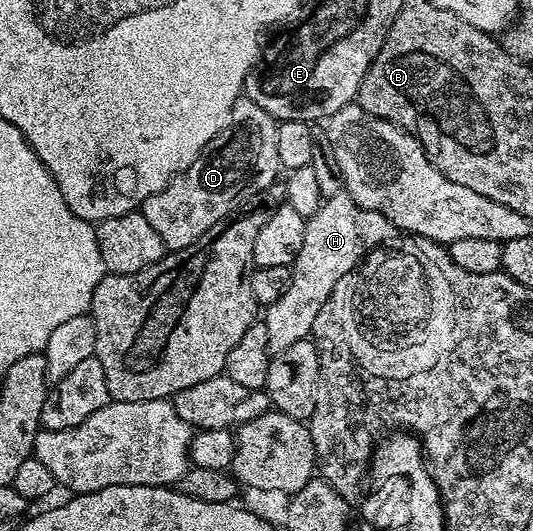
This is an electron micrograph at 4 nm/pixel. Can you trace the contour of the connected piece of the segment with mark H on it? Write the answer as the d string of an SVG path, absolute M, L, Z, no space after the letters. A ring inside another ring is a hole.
M339 193L323 198L314 215L307 218L304 245L290 267L292 281L284 297L265 308L264 322L268 341L275 352L283 351L292 337L306 337L313 332L316 313L328 301L336 281L353 271L371 251L381 248L390 234L395 234L394 224L372 209L356 205L351 195Z

